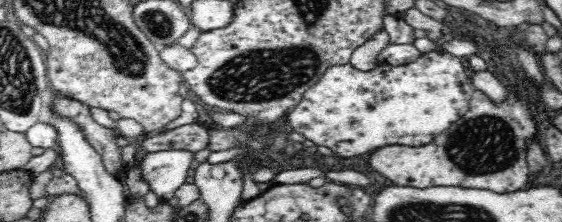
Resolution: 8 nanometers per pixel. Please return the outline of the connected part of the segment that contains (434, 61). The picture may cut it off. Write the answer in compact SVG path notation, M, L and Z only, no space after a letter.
M438 49L420 56L414 62L390 65L378 62L373 69L361 71L348 63L330 67L312 88L308 88L302 100L287 112L286 120L294 132L312 140L317 146L326 146L344 158L372 152L390 144L422 146L432 142L450 124L460 120L468 112L470 98L476 91L460 58Z

